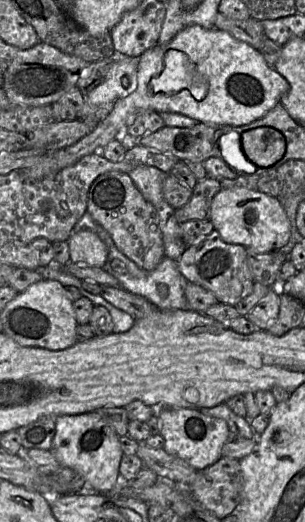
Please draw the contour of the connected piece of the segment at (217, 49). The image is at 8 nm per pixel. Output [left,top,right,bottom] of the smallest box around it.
[17,25,289,180]

